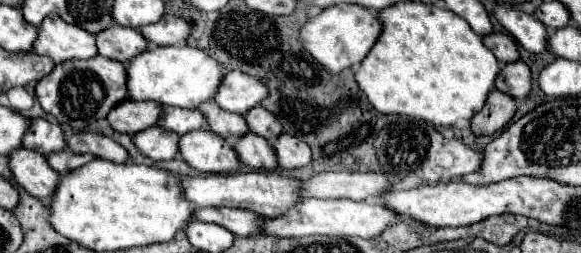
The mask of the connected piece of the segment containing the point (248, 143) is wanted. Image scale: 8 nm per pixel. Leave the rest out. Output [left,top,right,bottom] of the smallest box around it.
[234,131,278,171]

